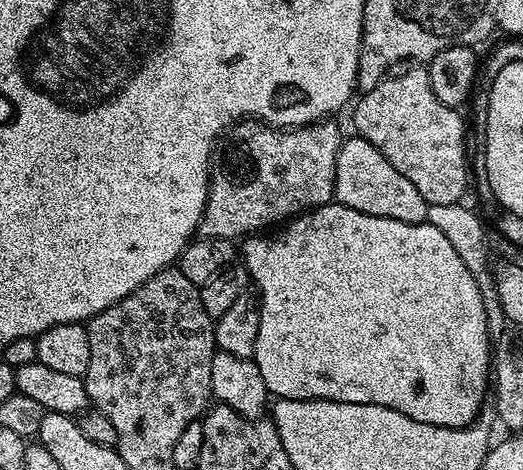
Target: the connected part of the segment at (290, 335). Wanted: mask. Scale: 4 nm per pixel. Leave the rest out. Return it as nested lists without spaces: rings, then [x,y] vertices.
[[[332,201],[323,207],[304,211],[274,233],[256,233],[244,238],[241,243],[241,263],[250,282],[259,286],[257,298],[261,329],[257,329],[257,345],[253,358],[257,369],[261,369],[261,381],[265,381],[272,396],[281,399],[328,399],[353,405],[381,405],[397,409],[397,413],[405,413],[405,417],[413,417],[413,421],[442,427],[469,427],[480,418],[479,406],[486,395],[488,398],[489,380],[493,375],[493,346],[486,331],[481,292],[473,274],[465,267],[465,262],[461,261],[456,249],[449,245],[448,238],[429,221],[406,223],[373,217]]]

